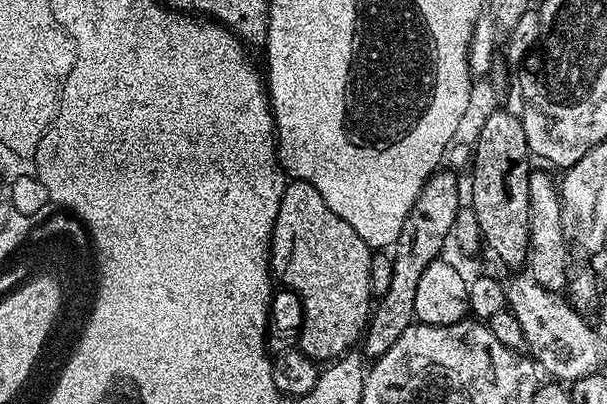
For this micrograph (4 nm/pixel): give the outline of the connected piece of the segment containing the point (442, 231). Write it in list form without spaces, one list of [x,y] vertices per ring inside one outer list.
[[[446,168],[436,170],[421,188],[409,216],[405,218],[405,228],[401,228],[401,236],[397,236],[395,241],[391,260],[393,281],[389,284],[389,292],[385,292],[385,296],[374,303],[369,325],[361,339],[362,353],[368,359],[385,356],[385,352],[397,344],[401,332],[405,332],[405,328],[416,321],[417,283],[429,264],[440,261],[442,254],[439,253],[447,238],[449,242],[452,237],[460,209],[458,180]]]

